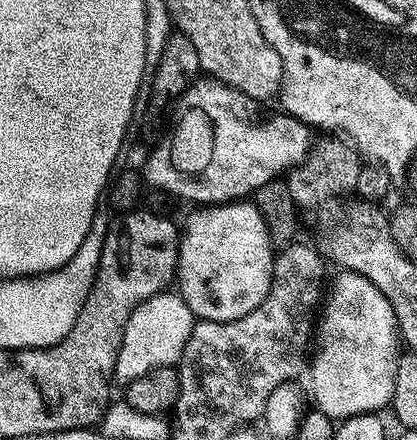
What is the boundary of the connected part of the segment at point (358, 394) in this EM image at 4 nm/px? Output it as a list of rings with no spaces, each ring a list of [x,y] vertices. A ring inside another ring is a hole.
[[[349,271],[339,274],[334,282],[329,282],[328,292],[324,297],[324,308],[316,325],[316,348],[308,365],[310,393],[318,404],[315,405],[317,412],[332,419],[345,419],[357,413],[382,411],[385,405],[387,408],[394,400],[394,376],[400,356],[398,321],[394,318],[394,312],[386,296],[364,275]]]

